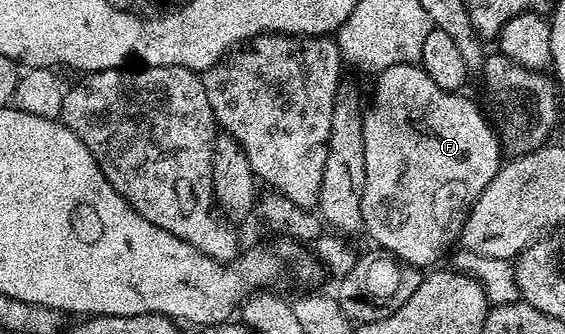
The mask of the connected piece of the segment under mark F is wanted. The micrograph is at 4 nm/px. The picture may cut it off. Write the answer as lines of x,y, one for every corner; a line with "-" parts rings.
415,63
390,65
390,69
379,72
375,78
372,104
369,102
364,112
366,185
362,189
363,230
368,231
379,250
395,255
404,263
428,269
439,264
436,262
448,250
453,250
464,228
465,215
499,173
502,166
500,136
486,115
484,120
474,100
467,99
464,93
434,85
423,67

